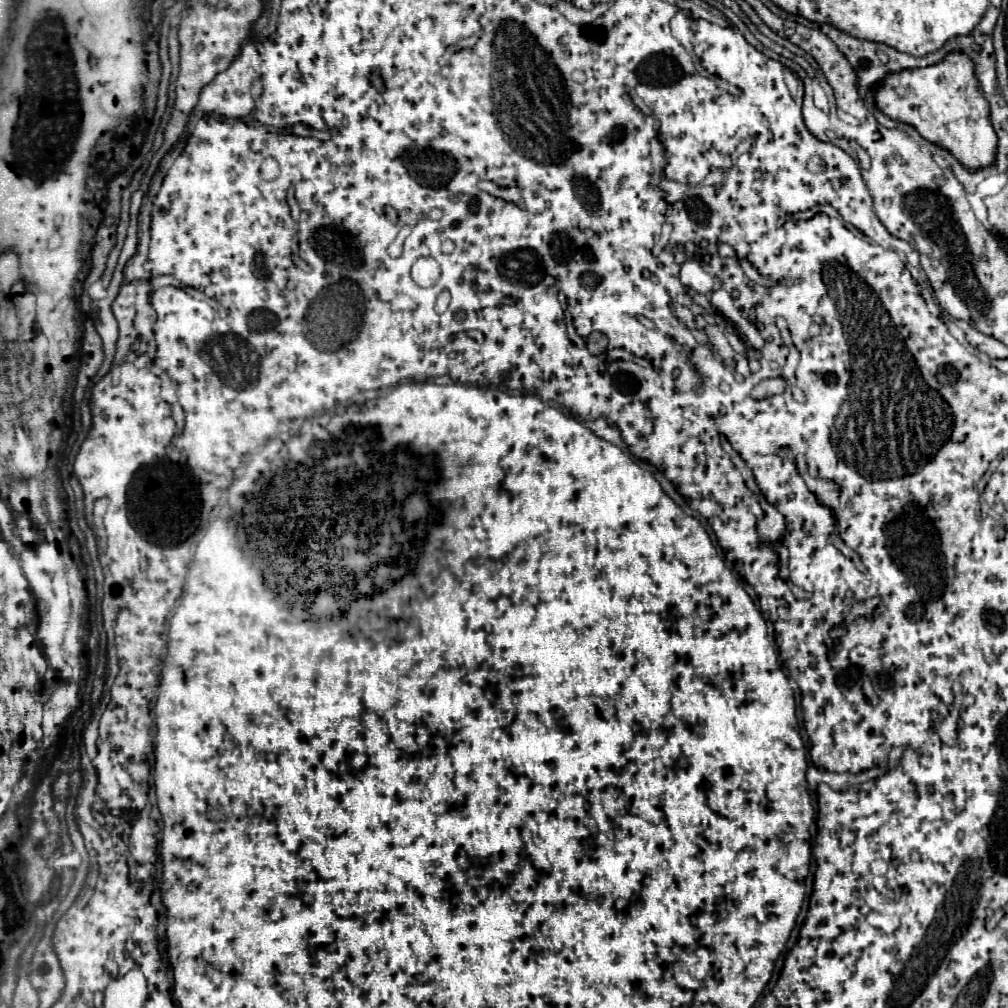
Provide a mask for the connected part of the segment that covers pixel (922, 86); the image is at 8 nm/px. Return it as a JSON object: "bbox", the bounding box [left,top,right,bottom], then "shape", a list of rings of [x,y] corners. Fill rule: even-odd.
{"bbox":[876,53,998,171],"shape":[[[948,53],[944,61],[930,67],[902,69],[898,73],[888,73],[888,77],[884,77],[884,85],[876,89],[876,109],[880,109],[886,117],[892,117],[894,121],[912,125],[924,139],[942,149],[948,149],[956,157],[956,161],[964,165],[968,171],[980,171],[992,167],[996,161],[998,135],[990,123],[990,105],[982,95],[980,83],[974,73],[974,63],[966,53]]]}

